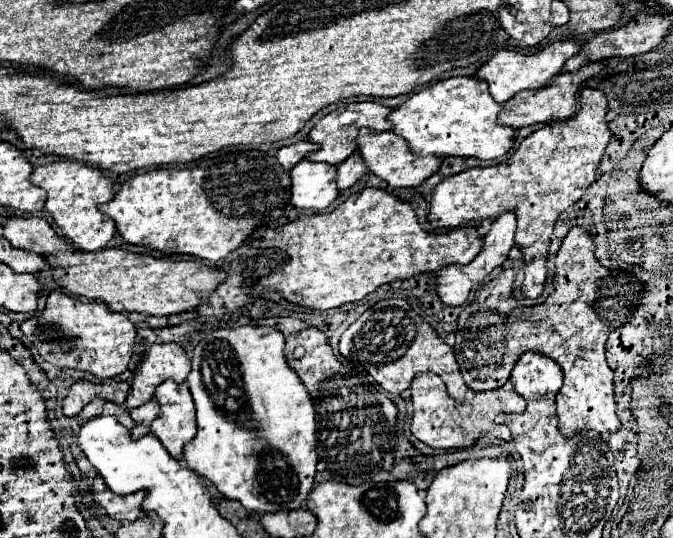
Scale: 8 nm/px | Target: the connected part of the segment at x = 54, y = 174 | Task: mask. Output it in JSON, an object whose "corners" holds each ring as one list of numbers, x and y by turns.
{"corners":[[57,161,35,167,29,179,33,185,39,185,47,191,45,209,51,213,53,221,63,231,63,235,71,239,77,249,95,251,107,245,107,241,115,233,115,225,111,217,97,209,97,205,107,203,115,195,113,181,109,177,105,177,99,169,93,169,77,161]]}

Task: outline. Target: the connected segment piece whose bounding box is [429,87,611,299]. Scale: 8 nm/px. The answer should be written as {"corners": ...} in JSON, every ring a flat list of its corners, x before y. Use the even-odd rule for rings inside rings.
{"corners":[[585,87,581,91,581,109,569,121,545,125,545,127,533,131,529,137,523,139,523,145,519,145,513,151,513,155,499,165,473,167,473,169,465,169,457,175,443,179,435,187,431,211,429,211,429,221,433,223,435,229,441,229,441,227,453,229,453,227,465,225,467,221,495,219,505,211,515,211,515,215,517,215,515,241,523,249,523,259,525,259,523,295,531,297,531,299,539,297,543,293,543,285,545,285,545,277,547,277,547,251,551,245,551,233,555,227,555,221,567,207,571,207,575,201,579,201,581,195,585,193,585,189,595,181,597,167,603,159,607,143,611,141,611,131,609,131,609,125,605,121,605,115,607,115,605,93,599,89]]}

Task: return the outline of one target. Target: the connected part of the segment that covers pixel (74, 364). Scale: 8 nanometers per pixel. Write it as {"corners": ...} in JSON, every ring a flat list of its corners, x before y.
{"corners":[[53,291,47,297,47,305,39,315,21,323,21,331,45,361,87,371,99,379,111,379,127,369,137,335,137,327,129,321,127,313,113,313,101,301,81,301,79,297,59,291]]}

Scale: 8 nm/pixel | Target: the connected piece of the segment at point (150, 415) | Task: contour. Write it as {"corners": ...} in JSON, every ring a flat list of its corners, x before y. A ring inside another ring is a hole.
{"corners":[[151,399,149,403,145,403,141,407,129,409,129,413,131,413,131,419,135,421,135,427,131,429,131,437,139,439,139,437,143,437,143,435,149,433,151,423,159,417,159,405,157,405,155,399]]}

